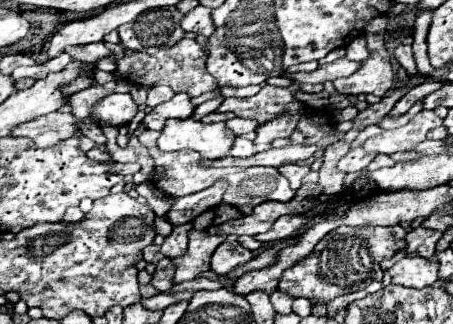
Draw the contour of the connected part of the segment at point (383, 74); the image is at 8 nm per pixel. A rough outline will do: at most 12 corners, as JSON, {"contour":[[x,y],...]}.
{"contour":[[385,16],[366,28],[369,58],[335,80],[345,96],[385,96],[395,72],[385,46]]}

